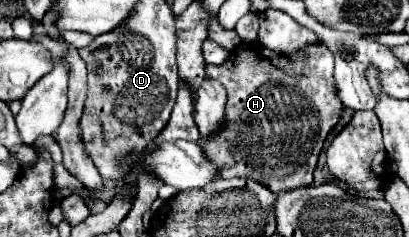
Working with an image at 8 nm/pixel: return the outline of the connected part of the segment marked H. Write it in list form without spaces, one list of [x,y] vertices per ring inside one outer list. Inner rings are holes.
[[[241,44],[221,66],[205,64],[205,72],[211,80],[217,80],[227,90],[225,104],[225,122],[211,136],[201,136],[199,146],[205,156],[219,166],[221,178],[249,178],[261,182],[271,192],[279,194],[285,190],[307,188],[313,184],[313,170],[317,166],[319,152],[331,128],[337,124],[343,104],[337,100],[337,90],[333,88],[333,52],[319,44],[305,48],[309,54],[307,62],[295,62],[287,56],[269,52],[267,48]]]

